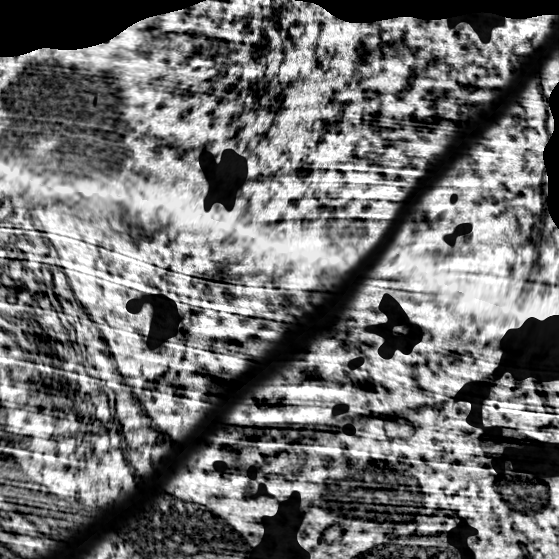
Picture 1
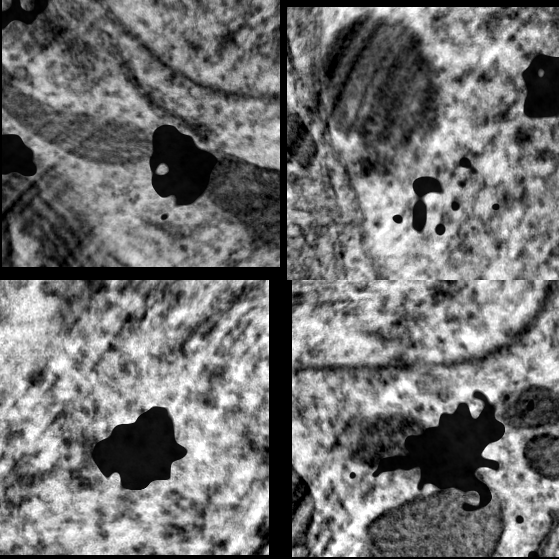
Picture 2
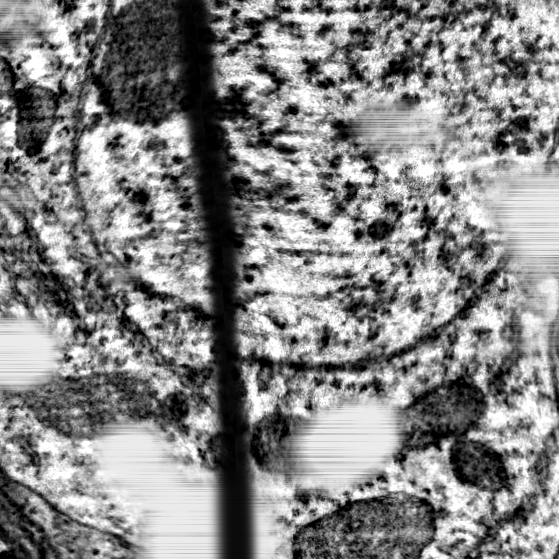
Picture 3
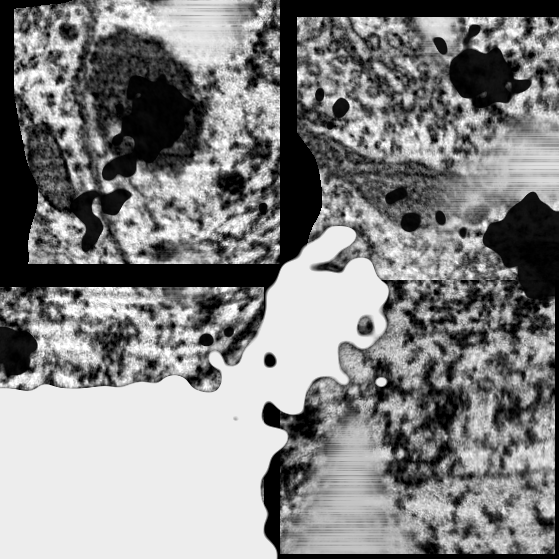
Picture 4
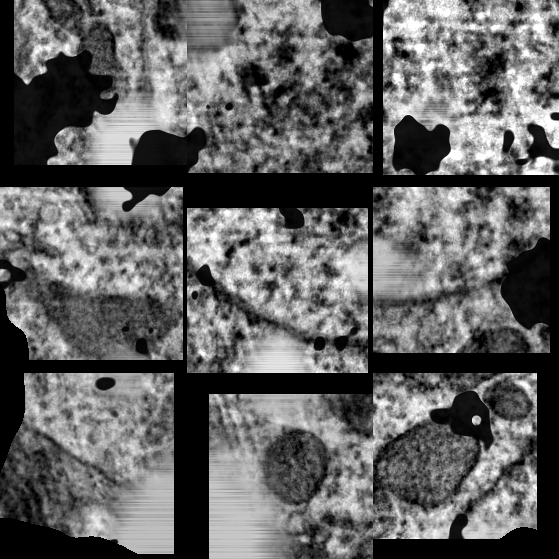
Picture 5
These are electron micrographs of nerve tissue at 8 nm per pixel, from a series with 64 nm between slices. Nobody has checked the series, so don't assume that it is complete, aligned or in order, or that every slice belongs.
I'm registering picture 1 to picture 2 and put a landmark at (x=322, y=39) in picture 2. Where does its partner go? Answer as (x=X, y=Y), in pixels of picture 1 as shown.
(x=4, y=71)

